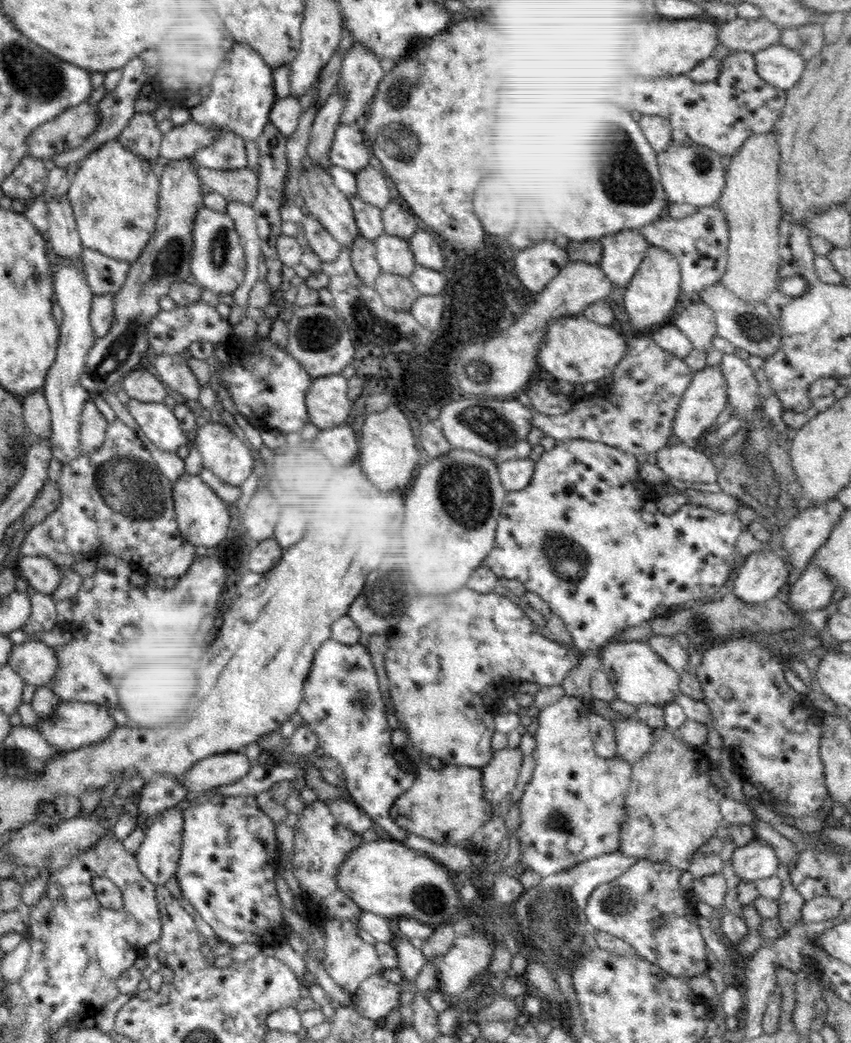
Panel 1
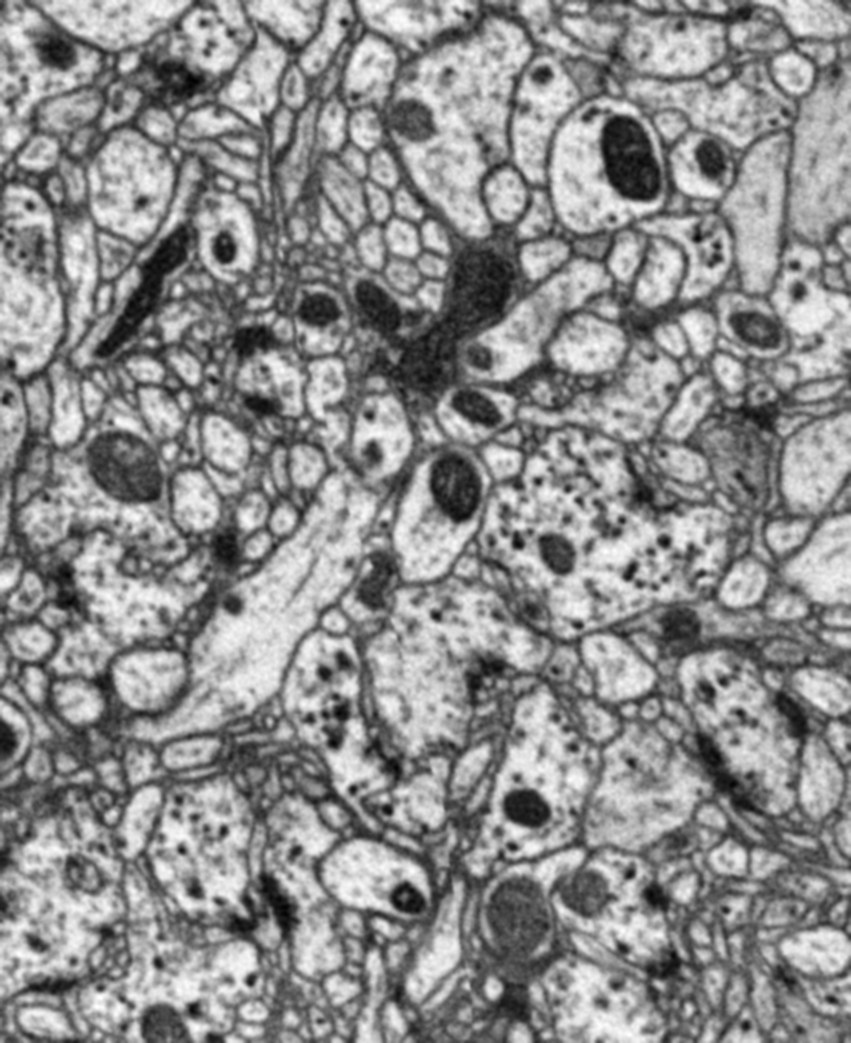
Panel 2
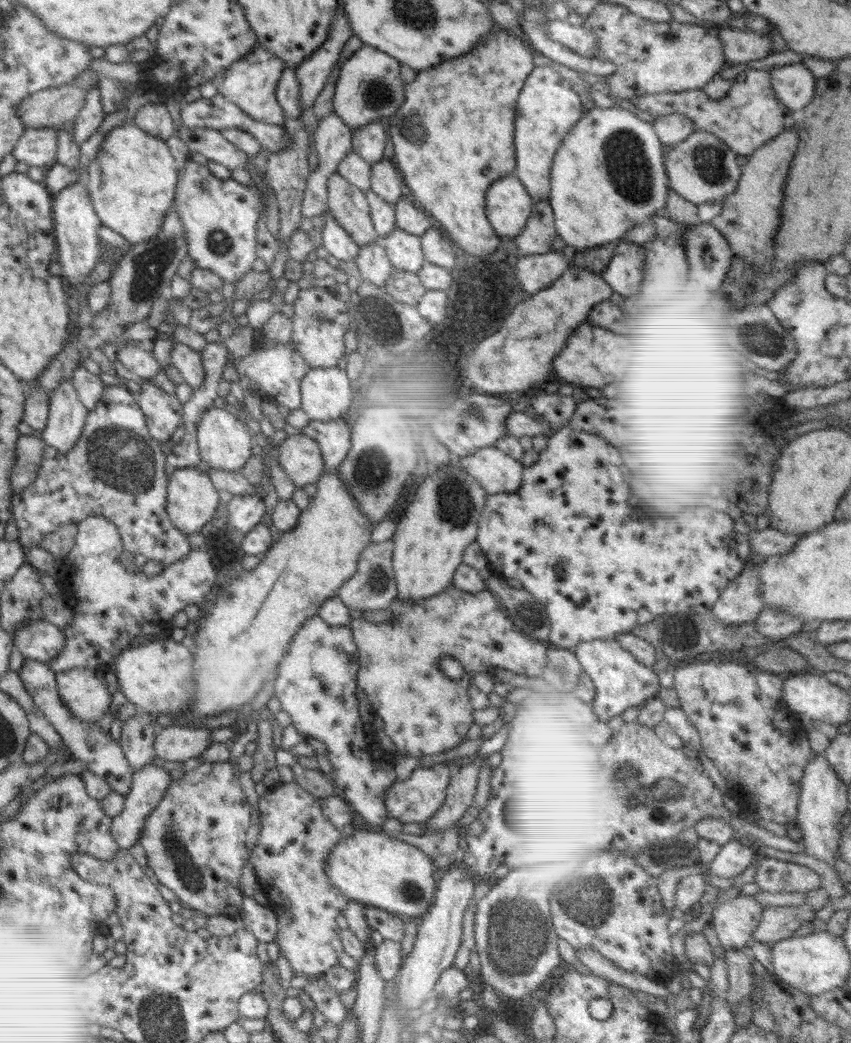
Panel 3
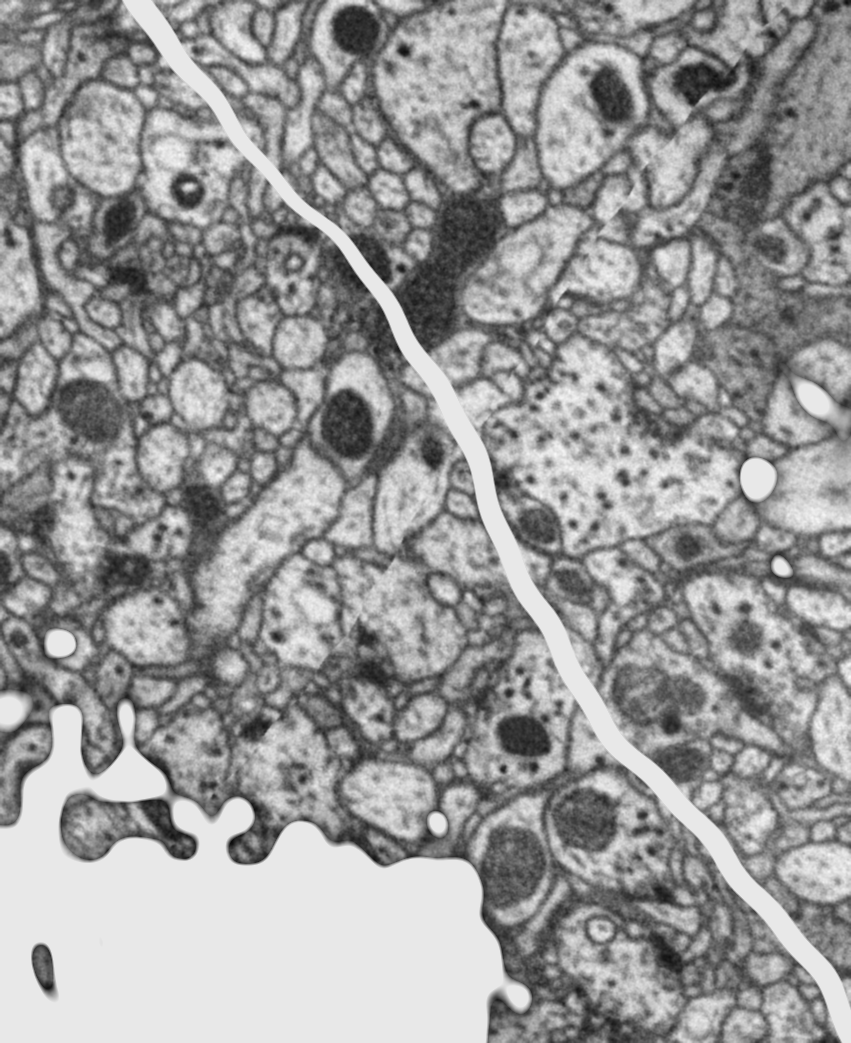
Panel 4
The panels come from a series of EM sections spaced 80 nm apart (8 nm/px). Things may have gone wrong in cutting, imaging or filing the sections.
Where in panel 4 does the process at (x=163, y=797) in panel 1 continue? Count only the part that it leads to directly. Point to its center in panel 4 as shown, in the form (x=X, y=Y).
(x=113, y=674)

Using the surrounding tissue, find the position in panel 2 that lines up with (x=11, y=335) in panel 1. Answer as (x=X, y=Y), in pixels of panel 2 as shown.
(x=17, y=308)

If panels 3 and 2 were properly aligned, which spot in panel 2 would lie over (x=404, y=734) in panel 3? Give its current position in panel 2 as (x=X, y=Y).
(x=406, y=742)

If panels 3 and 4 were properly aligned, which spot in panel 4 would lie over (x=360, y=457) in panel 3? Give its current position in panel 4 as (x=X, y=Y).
(x=337, y=401)

